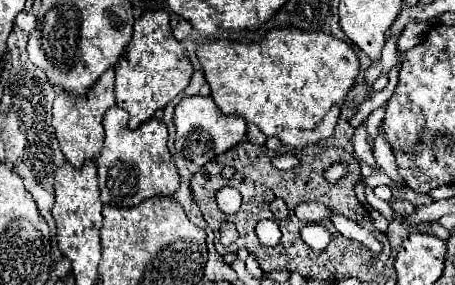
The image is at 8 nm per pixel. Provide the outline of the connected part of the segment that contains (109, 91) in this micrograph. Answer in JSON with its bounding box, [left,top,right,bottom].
[52,69,116,167]

